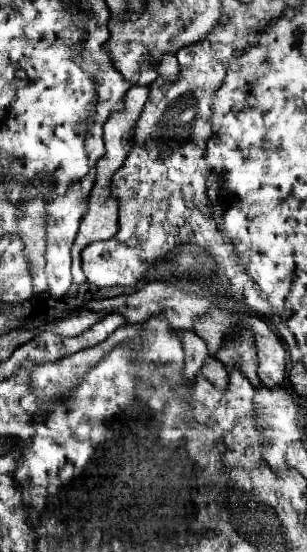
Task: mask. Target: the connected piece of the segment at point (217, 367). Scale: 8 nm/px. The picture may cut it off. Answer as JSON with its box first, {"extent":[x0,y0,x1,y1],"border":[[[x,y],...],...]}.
{"extent":[202,356,228,390],"border":[[[212,356],[204,362],[202,374],[204,374],[214,386],[218,386],[220,390],[224,390],[224,388],[228,386],[228,372],[226,372],[226,368],[222,366],[222,362],[214,360]]]}

